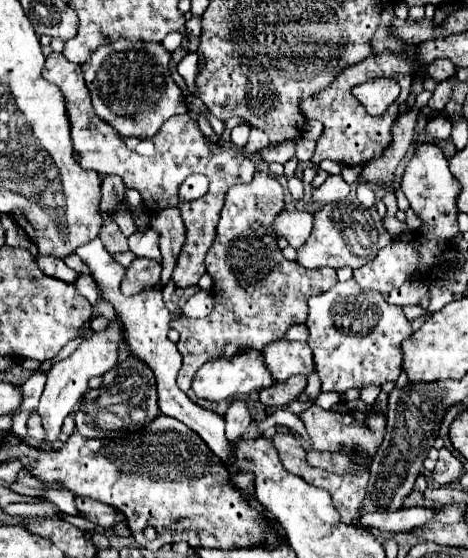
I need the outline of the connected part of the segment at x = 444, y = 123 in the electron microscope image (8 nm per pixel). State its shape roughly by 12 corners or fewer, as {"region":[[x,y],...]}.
{"region":[[432,119],[426,133],[438,141],[450,139],[450,121]]}

